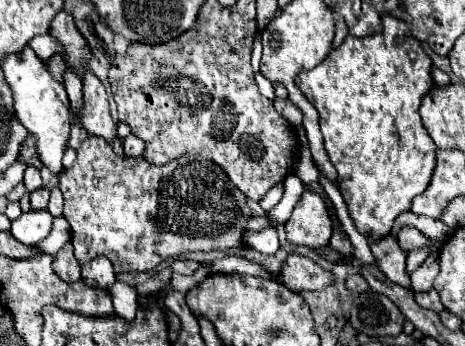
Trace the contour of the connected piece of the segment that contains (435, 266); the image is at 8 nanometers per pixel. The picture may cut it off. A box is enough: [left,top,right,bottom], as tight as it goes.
[410,254,440,292]

